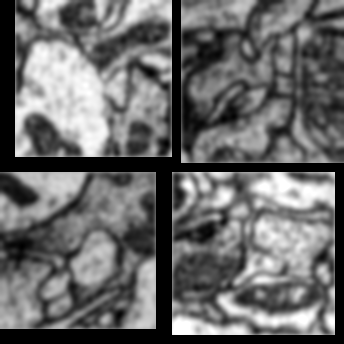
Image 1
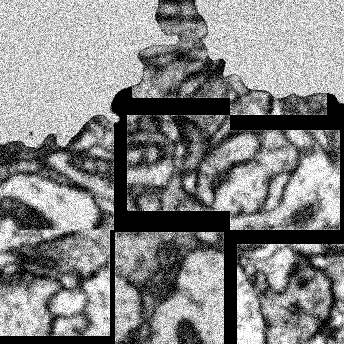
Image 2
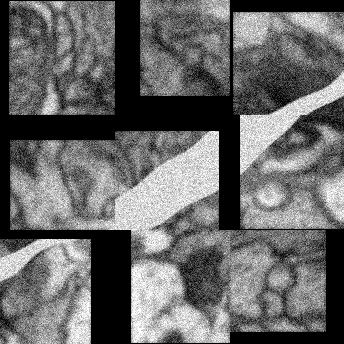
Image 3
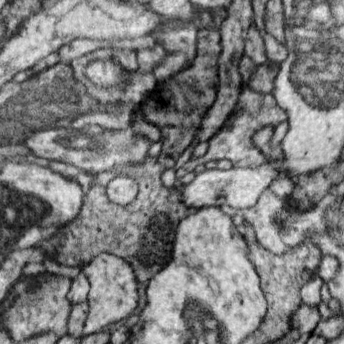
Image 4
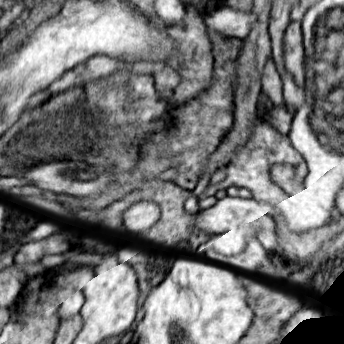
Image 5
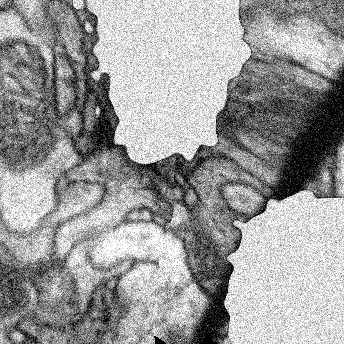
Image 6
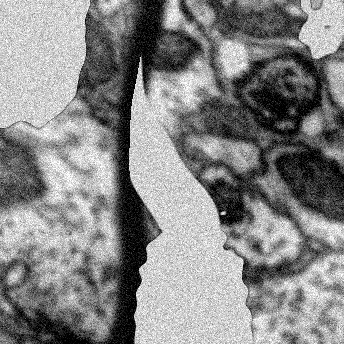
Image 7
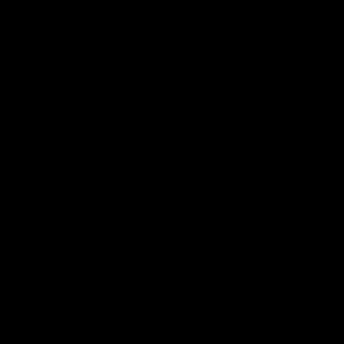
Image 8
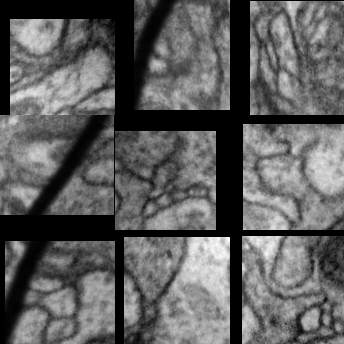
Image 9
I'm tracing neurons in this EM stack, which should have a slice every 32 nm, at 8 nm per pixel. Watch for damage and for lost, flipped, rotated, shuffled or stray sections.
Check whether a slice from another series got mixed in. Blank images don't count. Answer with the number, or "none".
7

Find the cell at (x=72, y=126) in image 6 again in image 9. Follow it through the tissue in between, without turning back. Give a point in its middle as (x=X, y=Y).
(x=286, y=87)

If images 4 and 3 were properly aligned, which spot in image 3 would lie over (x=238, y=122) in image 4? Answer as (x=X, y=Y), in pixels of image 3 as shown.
(x=104, y=152)

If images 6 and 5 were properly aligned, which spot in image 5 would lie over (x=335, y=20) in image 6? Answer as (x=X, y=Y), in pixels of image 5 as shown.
(x=52, y=4)

